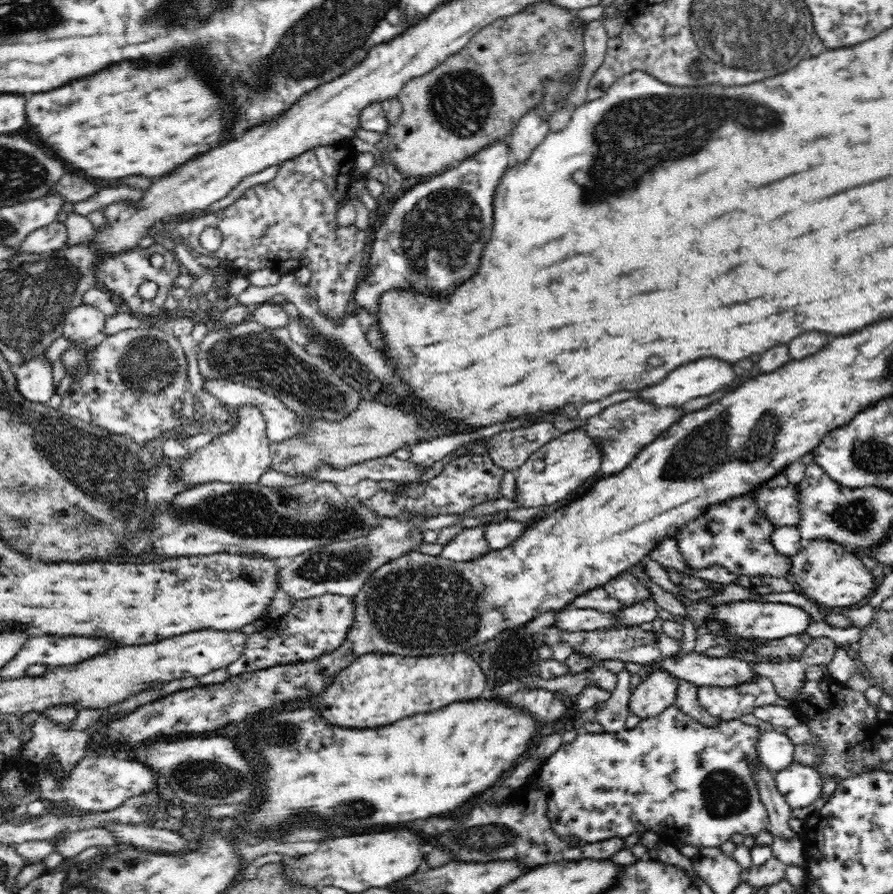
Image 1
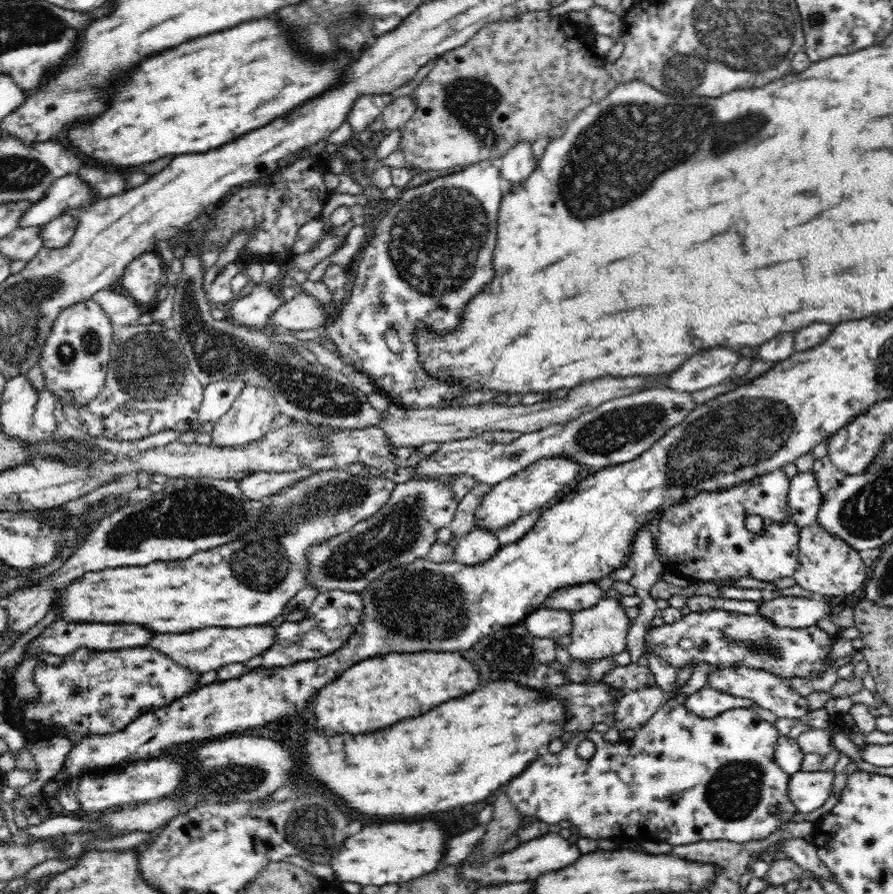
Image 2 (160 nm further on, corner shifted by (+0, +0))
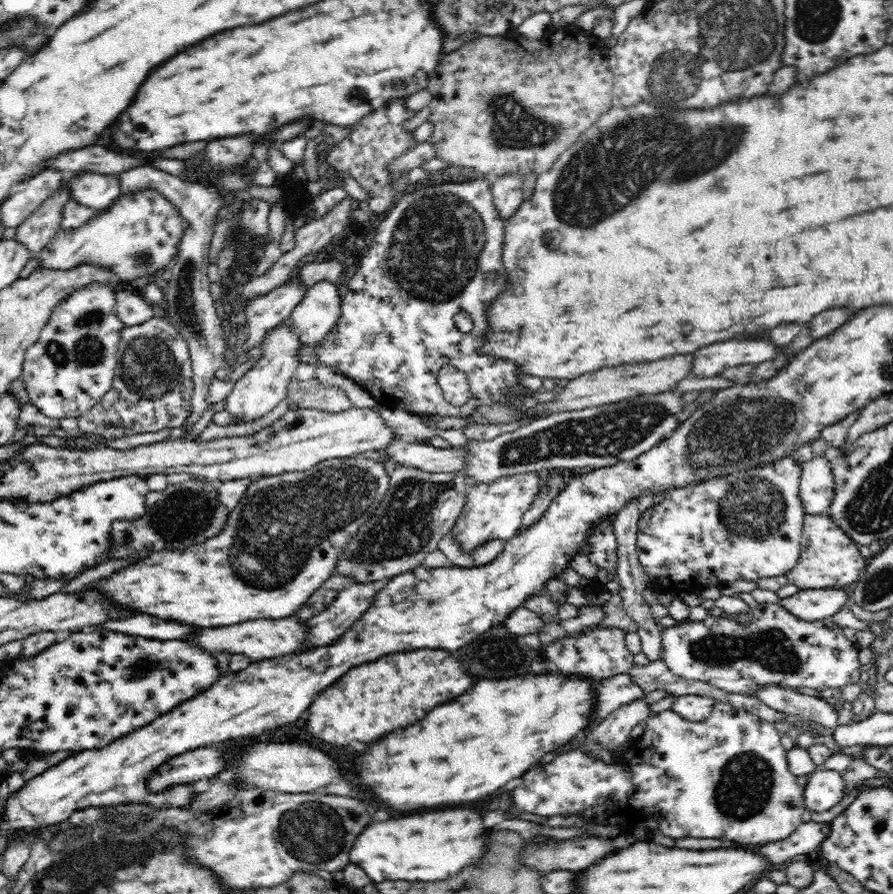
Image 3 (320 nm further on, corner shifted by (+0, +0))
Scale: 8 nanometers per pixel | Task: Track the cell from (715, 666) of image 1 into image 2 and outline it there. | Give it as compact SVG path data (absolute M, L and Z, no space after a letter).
M748 667L736 668L711 668L709 672L707 685L713 689L737 696L750 699L754 704L760 705L770 711L773 718L798 719L806 717L810 710L808 708L808 699L806 696L798 694L794 688L788 685L782 678L760 669Z

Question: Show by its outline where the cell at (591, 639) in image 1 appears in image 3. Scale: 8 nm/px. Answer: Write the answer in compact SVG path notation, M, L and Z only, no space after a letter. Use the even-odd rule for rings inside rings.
M758 603L751 609L750 617L744 625L724 614L716 617L709 613L701 622L686 620L678 626L666 627L661 632L661 639L663 661L676 676L686 680L702 681L730 694L757 696L760 689L772 685L780 685L784 688L812 688L819 692L826 688L843 688L848 684L860 684L862 666L858 657L860 648L857 643L844 637L842 627L836 625L831 617L814 622L800 620L780 603ZM708 626L714 628L720 626L720 630L724 630L722 634L726 634L728 638L706 638L710 634L706 632L710 630Z

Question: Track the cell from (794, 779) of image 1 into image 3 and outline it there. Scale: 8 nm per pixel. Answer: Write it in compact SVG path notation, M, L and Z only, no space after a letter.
M818 769L810 776L803 790L805 807L812 812L834 808L846 796L846 783L836 770Z

